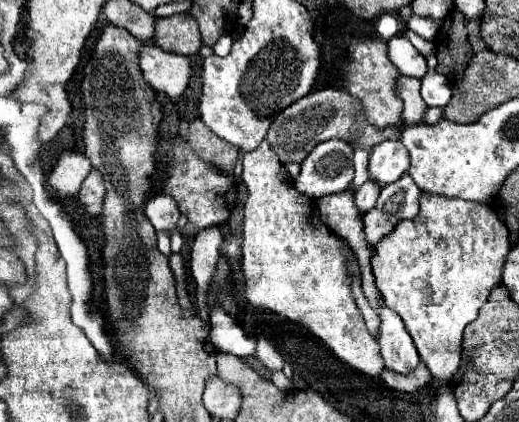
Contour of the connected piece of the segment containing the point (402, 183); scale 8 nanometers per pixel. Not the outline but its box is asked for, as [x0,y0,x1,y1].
[363,173,421,253]

